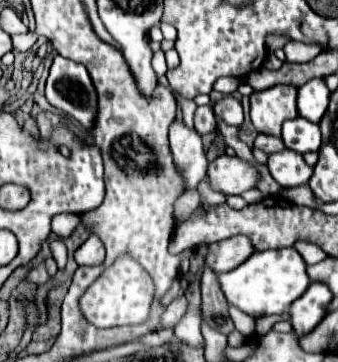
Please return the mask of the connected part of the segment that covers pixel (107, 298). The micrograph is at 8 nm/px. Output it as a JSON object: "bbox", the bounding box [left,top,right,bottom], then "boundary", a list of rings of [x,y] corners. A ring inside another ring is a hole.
{"bbox":[79,256,155,328],"boundary":[[[119,256],[113,266],[105,268],[103,274],[85,290],[79,298],[79,310],[97,328],[113,328],[113,326],[129,326],[143,324],[149,318],[151,304],[155,296],[155,284],[149,272],[139,266],[129,256]]]}

